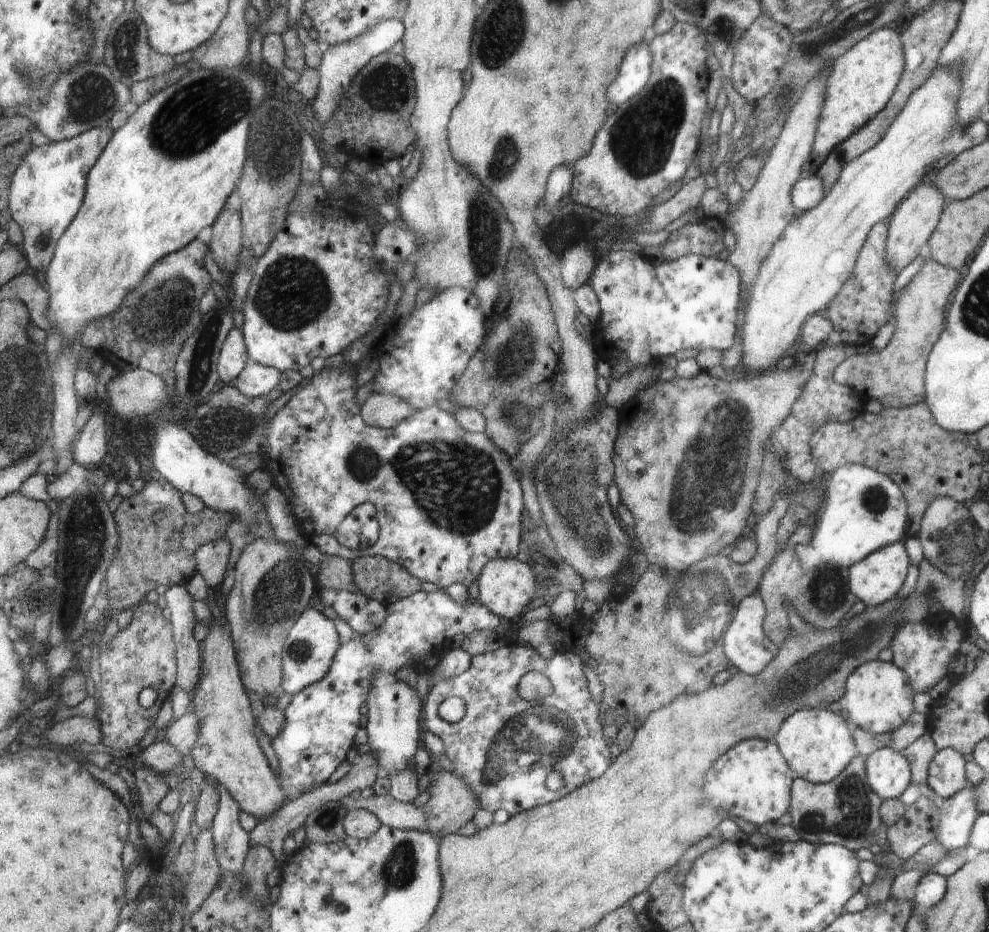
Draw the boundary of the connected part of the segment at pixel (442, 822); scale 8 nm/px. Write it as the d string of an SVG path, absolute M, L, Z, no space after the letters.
M441 770L434 775L427 789L430 797L428 802L421 808L424 814L424 826L437 838L444 838L451 833L458 833L462 827L473 820L474 814L480 810L480 804L471 790L461 777L454 773Z

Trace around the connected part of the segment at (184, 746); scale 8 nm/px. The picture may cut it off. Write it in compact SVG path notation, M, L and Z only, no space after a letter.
M191 709L167 729L165 740L175 745L177 750L185 757L191 754L198 745L202 735L203 720L198 713Z

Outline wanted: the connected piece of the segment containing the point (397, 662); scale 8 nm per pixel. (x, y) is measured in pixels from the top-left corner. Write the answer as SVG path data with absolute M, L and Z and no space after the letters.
M437 588L434 592L428 593L422 590L407 596L406 598L394 601L387 607L387 618L383 625L370 635L356 635L339 648L332 668L324 679L306 687L304 691L294 696L292 702L284 710L284 727L281 734L270 740L272 749L280 763L281 787L287 794L287 800L297 792L305 792L311 787L320 785L320 782L327 782L332 772L346 760L348 750L352 748L354 736L358 732L358 720L360 720L360 708L367 702L373 680L381 674L395 673L400 667L420 666L444 640L450 644L450 638L454 634L474 634L476 631L496 630L500 620L498 616L489 612L484 605L470 600L464 605L453 602L444 592L444 589Z

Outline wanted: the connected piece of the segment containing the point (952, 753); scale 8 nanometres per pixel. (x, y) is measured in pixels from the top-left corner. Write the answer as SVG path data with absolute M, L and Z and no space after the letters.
M953 748L940 749L928 767L927 785L943 799L953 797L966 788L964 758Z

